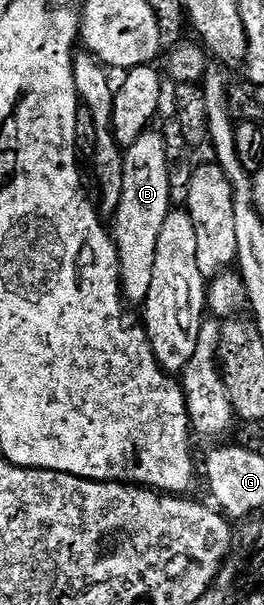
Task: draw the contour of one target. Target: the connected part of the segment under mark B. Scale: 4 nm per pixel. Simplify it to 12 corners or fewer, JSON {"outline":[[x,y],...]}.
{"outline":[[163,131],[124,153],[114,239],[120,286],[143,305],[174,208]]}

